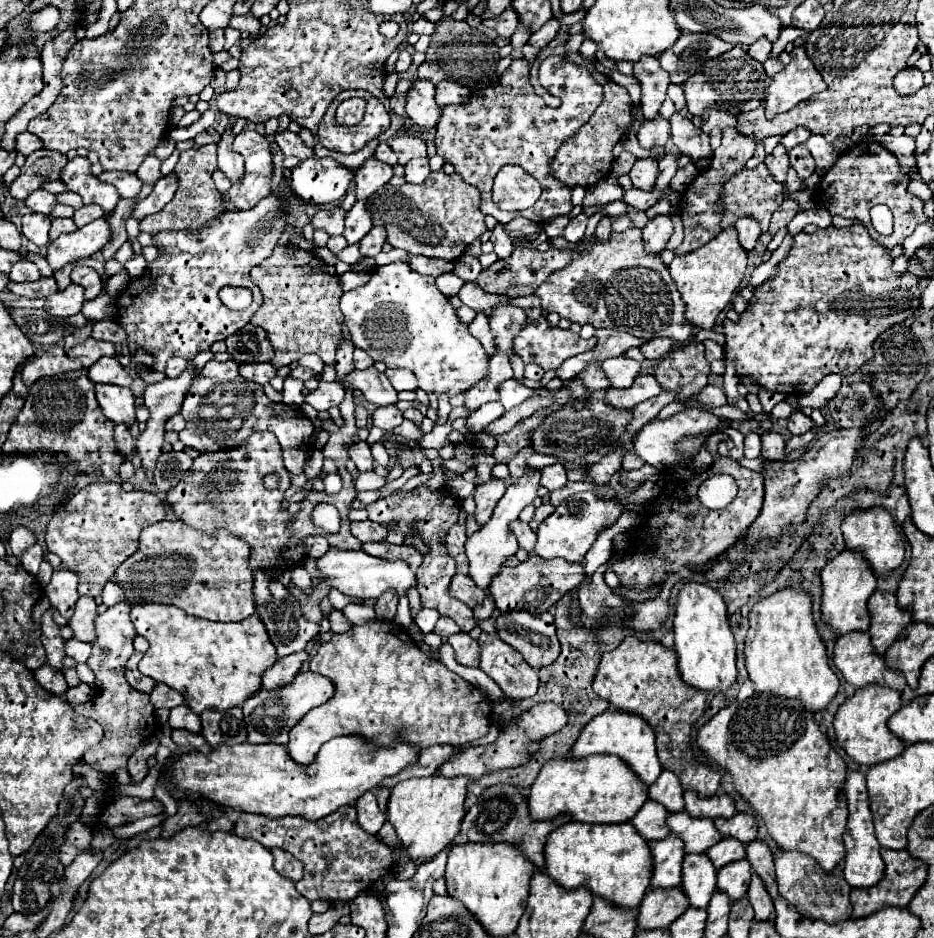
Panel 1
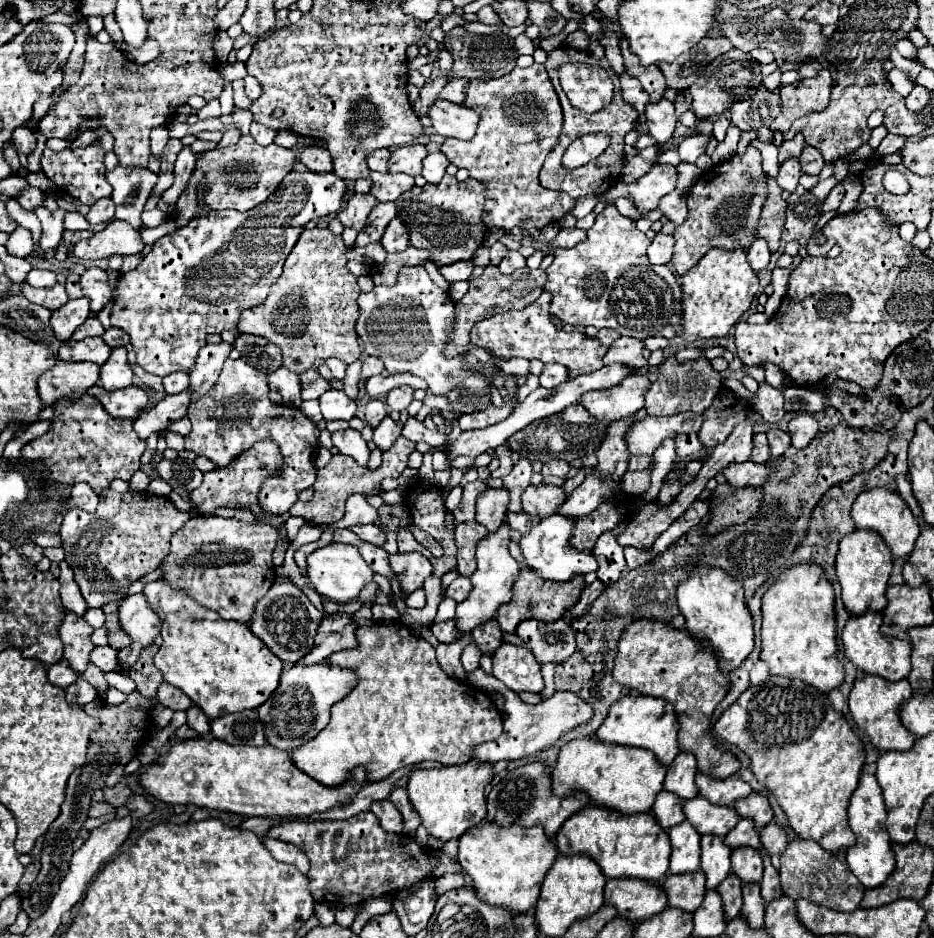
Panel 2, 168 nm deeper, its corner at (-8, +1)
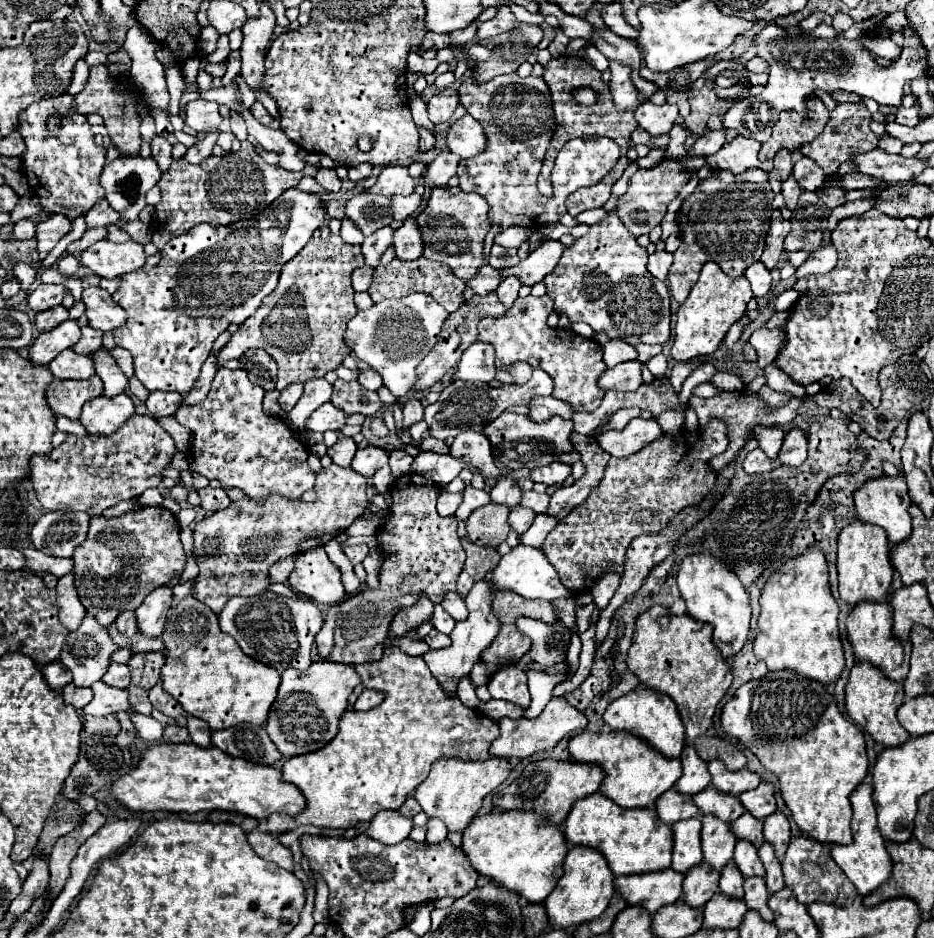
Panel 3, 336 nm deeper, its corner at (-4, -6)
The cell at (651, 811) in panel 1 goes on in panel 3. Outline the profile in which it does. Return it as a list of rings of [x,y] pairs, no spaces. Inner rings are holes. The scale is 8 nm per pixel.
[[[669,789],[657,799],[657,815],[665,825],[673,825],[677,821],[695,817],[697,807],[693,805],[689,795],[683,795],[683,793],[677,793],[675,789]]]

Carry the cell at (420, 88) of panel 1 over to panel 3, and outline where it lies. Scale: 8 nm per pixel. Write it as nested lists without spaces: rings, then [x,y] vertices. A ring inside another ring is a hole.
[[[463,115],[457,119],[447,133],[447,147],[451,153],[469,159],[485,149],[483,127],[471,115]]]

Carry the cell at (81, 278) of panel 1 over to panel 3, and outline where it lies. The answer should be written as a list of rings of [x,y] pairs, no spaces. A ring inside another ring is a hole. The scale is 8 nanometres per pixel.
[[[103,287],[83,289],[83,303],[87,307],[85,315],[89,319],[89,327],[93,329],[113,331],[127,319],[125,311],[111,299],[111,295]]]

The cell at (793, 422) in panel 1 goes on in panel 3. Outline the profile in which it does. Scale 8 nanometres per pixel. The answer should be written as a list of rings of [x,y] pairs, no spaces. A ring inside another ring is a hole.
[[[793,427],[793,429],[785,435],[785,441],[783,441],[779,459],[781,459],[785,465],[793,465],[793,467],[801,465],[801,463],[807,459],[807,435],[805,435],[803,429]]]

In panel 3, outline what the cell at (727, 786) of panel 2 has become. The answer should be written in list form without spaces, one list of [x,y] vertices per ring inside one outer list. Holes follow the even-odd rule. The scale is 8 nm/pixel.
[[[711,761],[709,763],[709,773],[711,773],[711,787],[729,793],[729,795],[741,795],[749,789],[755,789],[761,779],[757,773],[751,773],[747,769],[741,771],[727,771],[721,761]]]

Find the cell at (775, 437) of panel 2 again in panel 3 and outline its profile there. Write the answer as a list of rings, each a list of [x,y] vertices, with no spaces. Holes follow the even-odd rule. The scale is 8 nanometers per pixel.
[[[757,425],[753,429],[753,437],[757,439],[759,447],[767,453],[769,459],[775,459],[781,451],[783,445],[783,437],[785,433],[779,427],[765,427],[765,425]]]

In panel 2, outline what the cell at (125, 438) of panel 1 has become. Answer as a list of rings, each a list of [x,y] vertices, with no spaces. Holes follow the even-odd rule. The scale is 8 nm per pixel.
[[[185,390],[177,396],[165,396],[161,402],[157,402],[153,408],[139,414],[135,420],[135,430],[141,440],[147,440],[153,432],[165,430],[169,422],[175,422],[187,414],[187,408],[191,404],[191,390]]]

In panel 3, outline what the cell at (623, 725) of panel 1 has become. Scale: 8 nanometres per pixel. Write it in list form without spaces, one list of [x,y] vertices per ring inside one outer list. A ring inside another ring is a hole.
[[[645,687],[637,689],[637,691],[631,691],[631,693],[615,699],[605,709],[603,721],[615,733],[625,731],[625,733],[631,733],[631,735],[639,737],[641,741],[649,743],[655,751],[659,751],[667,759],[677,759],[681,755],[683,745],[685,745],[685,727],[683,727],[683,723],[679,719],[675,703],[667,695],[649,691]]]

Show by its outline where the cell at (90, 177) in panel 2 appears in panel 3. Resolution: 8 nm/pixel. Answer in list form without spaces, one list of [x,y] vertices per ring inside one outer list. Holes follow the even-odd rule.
[[[63,93],[59,97],[37,101],[25,109],[25,113],[21,113],[17,131],[23,135],[27,145],[27,151],[21,157],[23,169],[33,193],[43,205],[41,217],[31,217],[31,221],[45,219],[49,213],[63,213],[65,217],[75,219],[79,215],[85,215],[95,205],[95,201],[105,199],[105,191],[99,183],[99,175],[105,165],[105,149],[95,143],[87,117],[69,109],[71,103],[73,97],[69,93]],[[53,113],[61,113],[65,117],[63,127],[57,135],[45,129],[45,121]]]

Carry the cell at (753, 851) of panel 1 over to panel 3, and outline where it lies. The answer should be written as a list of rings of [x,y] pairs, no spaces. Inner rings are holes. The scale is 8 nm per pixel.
[[[775,811],[771,817],[765,819],[765,825],[763,825],[763,837],[767,843],[773,845],[775,849],[775,857],[781,859],[785,855],[785,849],[791,841],[791,831],[789,831],[789,821],[783,813]]]

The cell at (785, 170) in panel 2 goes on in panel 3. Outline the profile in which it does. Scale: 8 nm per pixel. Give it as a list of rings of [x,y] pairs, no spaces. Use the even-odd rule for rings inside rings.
[[[791,175],[781,183],[781,195],[785,199],[785,207],[793,211],[795,205],[797,205],[797,199],[801,195],[801,187],[797,185],[797,181]]]

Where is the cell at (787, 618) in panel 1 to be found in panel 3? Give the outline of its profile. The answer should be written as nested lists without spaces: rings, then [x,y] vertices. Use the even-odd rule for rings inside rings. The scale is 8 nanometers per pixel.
[[[807,549],[803,555],[789,559],[781,571],[773,573],[769,581],[765,583],[761,591],[761,613],[759,613],[759,633],[753,641],[755,657],[759,661],[765,661],[769,671],[795,671],[803,677],[809,677],[813,681],[821,681],[821,685],[835,683],[845,669],[843,661],[843,649],[839,641],[839,627],[837,627],[837,617],[839,617],[839,605],[833,599],[829,591],[829,577],[827,577],[827,563],[825,555],[819,549]]]

